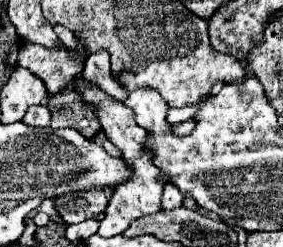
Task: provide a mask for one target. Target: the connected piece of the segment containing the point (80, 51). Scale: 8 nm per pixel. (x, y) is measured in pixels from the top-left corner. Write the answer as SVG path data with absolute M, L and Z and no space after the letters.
M76 37L76 49L66 47L62 41L50 49L26 41L18 53L18 65L34 71L34 75L46 83L48 93L54 95L56 91L70 87L70 81L82 73L86 57L88 51L80 37Z

